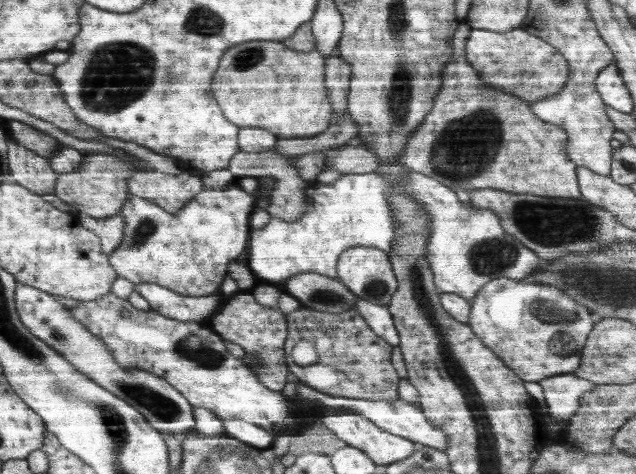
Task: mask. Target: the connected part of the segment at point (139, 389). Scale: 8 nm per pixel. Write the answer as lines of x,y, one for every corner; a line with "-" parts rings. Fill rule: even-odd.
19,284
16,309
20,312
21,320
34,335
49,342
54,349
74,362
83,373
140,411
154,429
161,430
164,434
177,434
193,427
193,405
180,391
169,385
165,378
140,369
124,369
122,365
118,365
114,353
108,349
102,337
98,337
82,321
78,321
74,317
73,309
54,299
52,293
46,293
45,290
36,289
31,285

